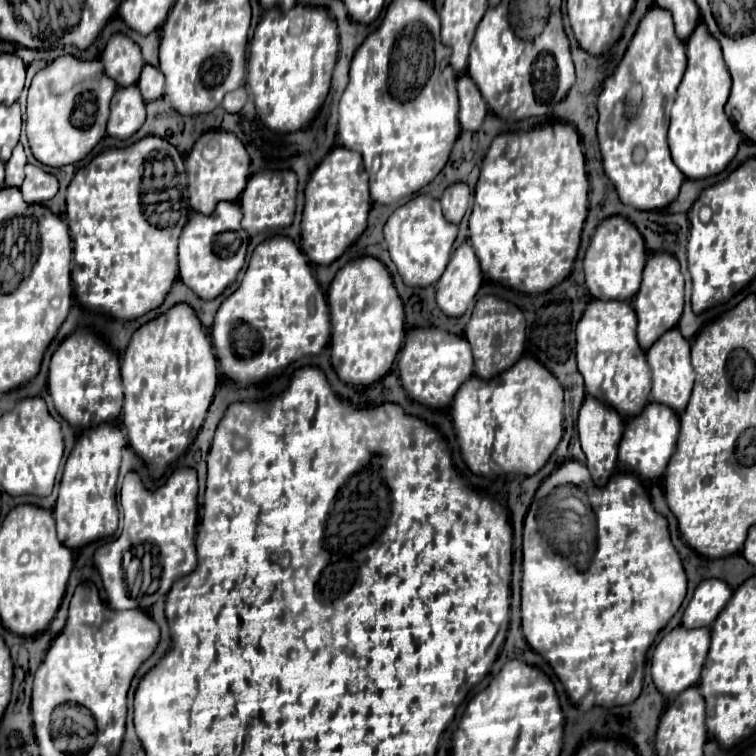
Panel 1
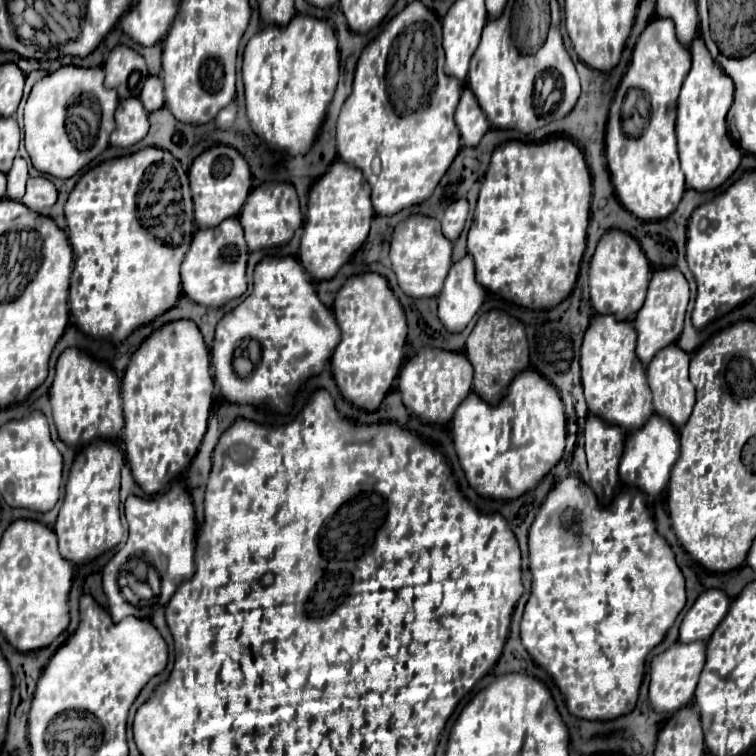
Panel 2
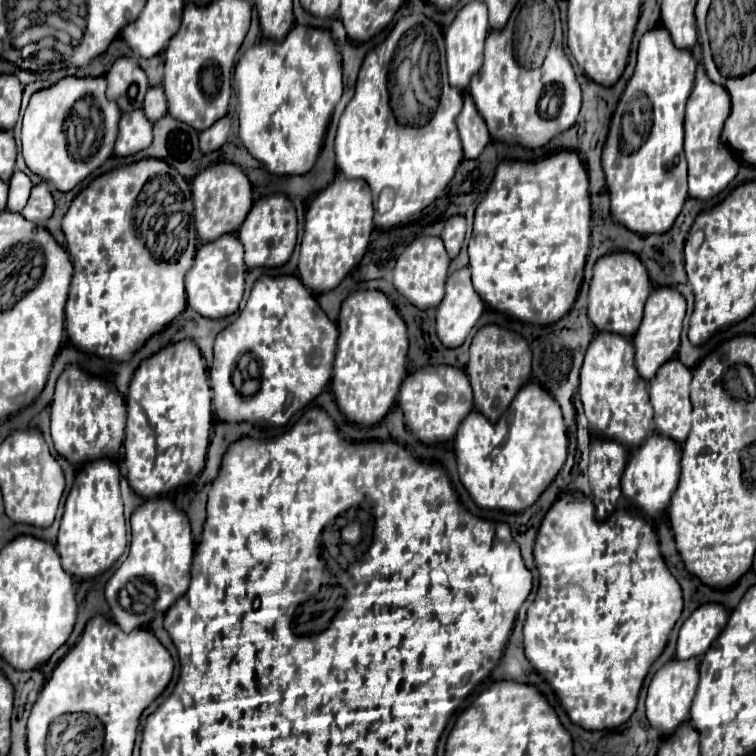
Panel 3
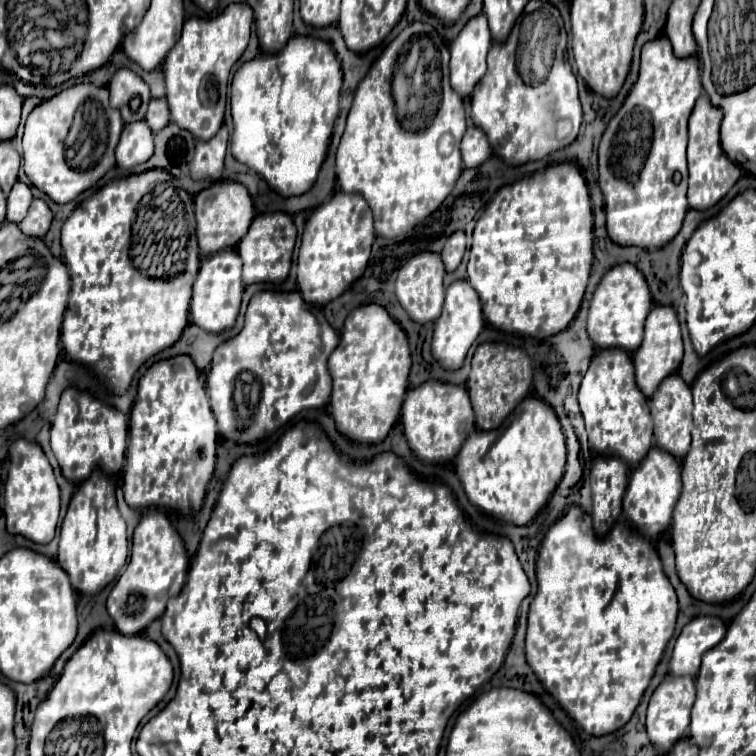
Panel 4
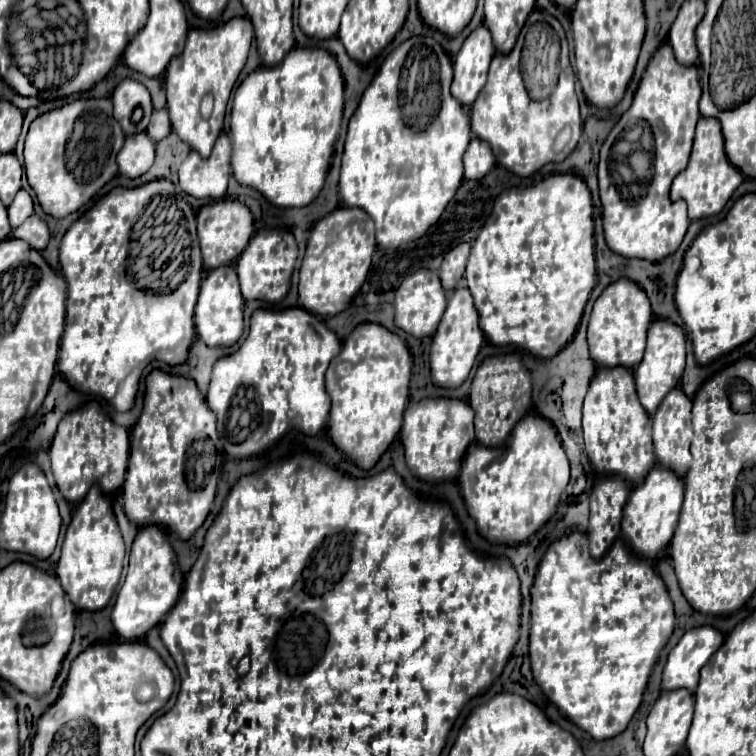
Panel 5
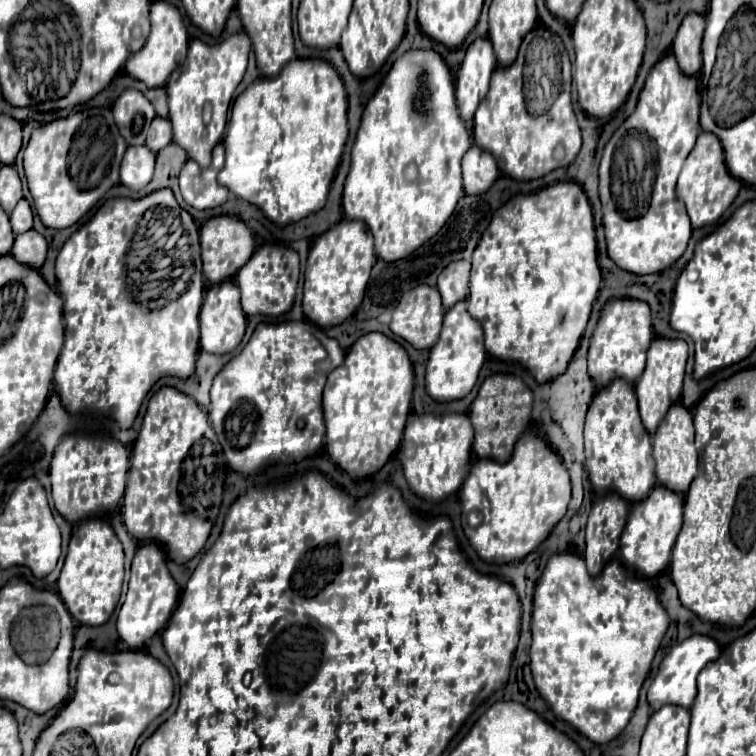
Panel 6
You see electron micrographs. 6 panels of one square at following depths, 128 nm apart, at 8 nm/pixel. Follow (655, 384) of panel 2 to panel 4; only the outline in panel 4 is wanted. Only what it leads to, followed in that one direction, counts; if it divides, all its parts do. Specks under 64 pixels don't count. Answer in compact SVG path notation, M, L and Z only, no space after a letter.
M674 372L666 376L656 392L650 398L650 412L654 420L654 440L656 446L662 450L668 450L676 458L684 458L690 448L690 430L692 430L692 394L690 386L684 382L684 378Z

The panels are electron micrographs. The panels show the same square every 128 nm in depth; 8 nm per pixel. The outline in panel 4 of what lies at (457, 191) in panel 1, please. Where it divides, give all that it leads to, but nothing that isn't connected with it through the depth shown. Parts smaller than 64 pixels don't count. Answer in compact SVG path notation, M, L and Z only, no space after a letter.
M462 230L450 234L444 244L444 250L442 250L442 260L444 260L444 266L448 272L458 268L458 264L462 262L464 250L466 250L466 234Z

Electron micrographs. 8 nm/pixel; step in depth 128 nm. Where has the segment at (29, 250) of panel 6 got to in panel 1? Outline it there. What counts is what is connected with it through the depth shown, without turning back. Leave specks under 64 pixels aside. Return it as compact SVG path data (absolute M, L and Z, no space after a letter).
M26 164L26 178L20 192L28 204L44 204L58 192L58 180L54 174L44 172L36 164Z

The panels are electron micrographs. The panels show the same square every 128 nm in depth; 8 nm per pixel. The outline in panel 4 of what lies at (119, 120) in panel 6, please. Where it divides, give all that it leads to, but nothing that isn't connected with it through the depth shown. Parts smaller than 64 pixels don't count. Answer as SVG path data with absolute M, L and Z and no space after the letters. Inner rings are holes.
M120 68L112 76L108 90L110 90L110 104L112 104L112 108L118 108L120 112L124 112L124 116L122 116L124 122L136 122L136 120L144 118L146 106L150 100L150 88L148 88L148 84L144 84L144 80L140 80L140 76L136 72L132 72L130 68ZM132 96L140 96L142 106L138 112L128 110L128 116L126 116L126 106Z

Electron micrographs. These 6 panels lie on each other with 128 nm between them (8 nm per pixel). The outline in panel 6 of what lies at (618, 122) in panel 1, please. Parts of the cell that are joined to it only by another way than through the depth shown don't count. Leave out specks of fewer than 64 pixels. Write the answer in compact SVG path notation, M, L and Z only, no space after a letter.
M666 54L650 70L632 116L626 118L626 122L614 132L610 142L604 146L604 154L600 160L600 200L604 214L602 220L604 220L608 256L622 270L634 274L662 272L664 268L672 266L686 250L692 226L684 204L674 196L674 186L680 168L684 166L684 160L688 158L700 134L698 108L700 108L700 94L696 78L684 76L684 72L680 72L680 66L676 64L676 58L672 54Z

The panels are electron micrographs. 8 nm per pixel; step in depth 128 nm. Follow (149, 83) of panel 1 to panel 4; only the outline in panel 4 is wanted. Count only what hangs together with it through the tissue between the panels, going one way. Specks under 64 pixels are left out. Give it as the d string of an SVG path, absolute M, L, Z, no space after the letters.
M152 98L148 104L148 112L146 112L146 124L150 126L152 132L158 132L168 122L170 122L170 112L168 112L166 98Z

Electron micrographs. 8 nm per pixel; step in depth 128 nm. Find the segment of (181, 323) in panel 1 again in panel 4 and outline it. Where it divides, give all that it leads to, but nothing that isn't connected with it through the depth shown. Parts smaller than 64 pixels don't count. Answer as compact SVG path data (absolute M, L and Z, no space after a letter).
M174 356L168 358L164 362L156 362L154 366L148 368L148 372L140 378L138 382L138 394L130 412L130 428L128 428L128 450L126 450L126 466L122 470L122 478L124 478L124 498L128 502L128 506L132 508L176 508L182 514L190 514L192 510L198 512L202 502L204 502L204 494L206 494L206 486L210 482L210 476L214 472L214 460L216 460L216 436L220 439L217 430L218 422L216 416L210 410L208 404L208 396L206 396L206 376L200 376L196 364L192 364L192 360L188 360L188 356Z

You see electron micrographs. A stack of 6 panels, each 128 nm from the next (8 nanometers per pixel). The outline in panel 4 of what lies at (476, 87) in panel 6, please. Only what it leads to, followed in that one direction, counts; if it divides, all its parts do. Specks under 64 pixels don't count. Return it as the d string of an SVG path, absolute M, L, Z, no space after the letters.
M484 14L470 18L458 36L450 42L450 84L460 96L472 94L474 84L486 72L486 54L492 36Z

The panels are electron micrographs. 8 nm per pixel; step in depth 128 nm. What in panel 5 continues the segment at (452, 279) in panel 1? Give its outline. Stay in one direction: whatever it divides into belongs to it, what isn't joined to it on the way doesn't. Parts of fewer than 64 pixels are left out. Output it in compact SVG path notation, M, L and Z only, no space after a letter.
M468 288L452 290L446 312L440 320L440 326L432 338L432 348L430 348L432 380L438 386L456 388L468 378L468 374L474 366L476 354L484 342L484 332L480 332L478 320L480 320L480 316L476 316L476 306L472 304L472 294L468 292Z

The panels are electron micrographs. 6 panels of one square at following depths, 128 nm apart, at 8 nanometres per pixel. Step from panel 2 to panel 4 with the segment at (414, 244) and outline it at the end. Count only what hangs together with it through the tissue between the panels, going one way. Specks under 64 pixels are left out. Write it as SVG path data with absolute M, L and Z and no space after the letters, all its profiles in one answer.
M418 252L410 256L398 270L396 298L414 322L434 322L440 316L444 304L444 272L444 262L438 252Z

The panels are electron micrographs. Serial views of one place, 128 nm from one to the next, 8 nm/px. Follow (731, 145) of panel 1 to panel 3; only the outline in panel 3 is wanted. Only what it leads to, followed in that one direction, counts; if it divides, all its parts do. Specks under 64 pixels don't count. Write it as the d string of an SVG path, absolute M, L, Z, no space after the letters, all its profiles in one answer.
M702 62L696 68L696 80L692 94L686 104L686 120L684 120L684 152L688 160L688 188L690 196L698 200L708 200L722 192L736 176L740 162L732 156L728 148L724 148L724 142L720 140L720 132L724 128L724 122L730 112L730 96L726 88L720 88L718 84L712 84L708 80L708 74L704 72Z

